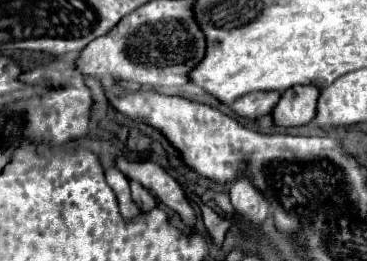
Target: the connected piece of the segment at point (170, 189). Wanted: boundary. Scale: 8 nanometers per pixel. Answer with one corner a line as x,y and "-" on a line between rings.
127,157
115,159
117,167
129,177
137,179
143,187
147,187
159,201
163,201
167,207
177,211
187,227
195,225
195,211
191,209
189,201
185,199
183,189
177,185
177,181
157,163
137,163

